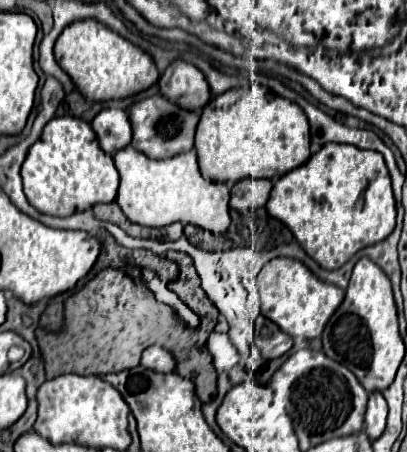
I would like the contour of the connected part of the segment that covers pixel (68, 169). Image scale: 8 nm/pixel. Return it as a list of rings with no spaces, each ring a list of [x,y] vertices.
[[[62,116],[62,118],[52,118],[40,136],[38,142],[32,144],[28,150],[26,162],[22,164],[22,180],[24,180],[24,194],[28,202],[36,208],[42,210],[50,216],[70,216],[74,212],[82,212],[86,208],[92,208],[94,204],[100,202],[114,202],[116,190],[118,190],[118,170],[114,166],[114,160],[110,154],[106,154],[88,122],[82,118],[74,116]]]

